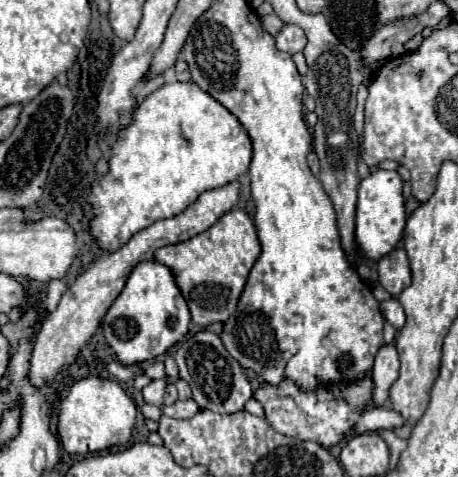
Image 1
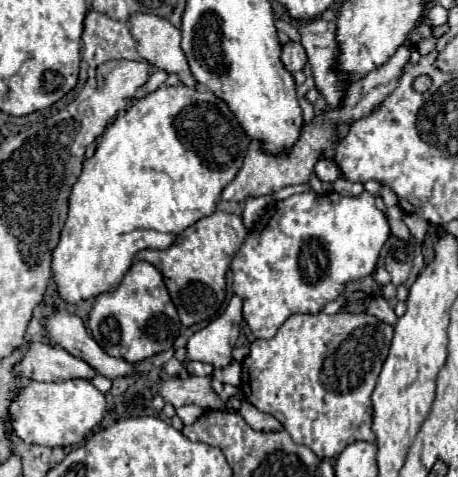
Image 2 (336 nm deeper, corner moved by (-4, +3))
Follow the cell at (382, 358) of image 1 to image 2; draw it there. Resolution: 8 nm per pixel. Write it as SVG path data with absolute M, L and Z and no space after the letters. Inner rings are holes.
M378 295L378 297L372 297L372 299L370 299L368 313L376 315L378 319L382 319L382 321L386 321L386 323L390 323L390 325L396 325L396 321L398 321L398 317L396 317L394 309L388 305L388 301L386 301L382 295Z

